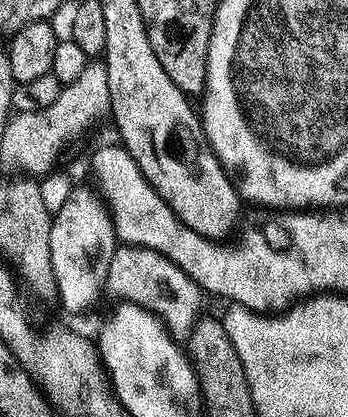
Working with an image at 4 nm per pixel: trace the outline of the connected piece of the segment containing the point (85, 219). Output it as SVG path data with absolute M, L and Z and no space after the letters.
M72 189L63 210L53 214L49 232L49 256L53 256L53 272L57 276L59 298L69 313L77 313L79 306L93 305L95 290L104 289L113 253L111 242L113 227L107 202L94 189Z

